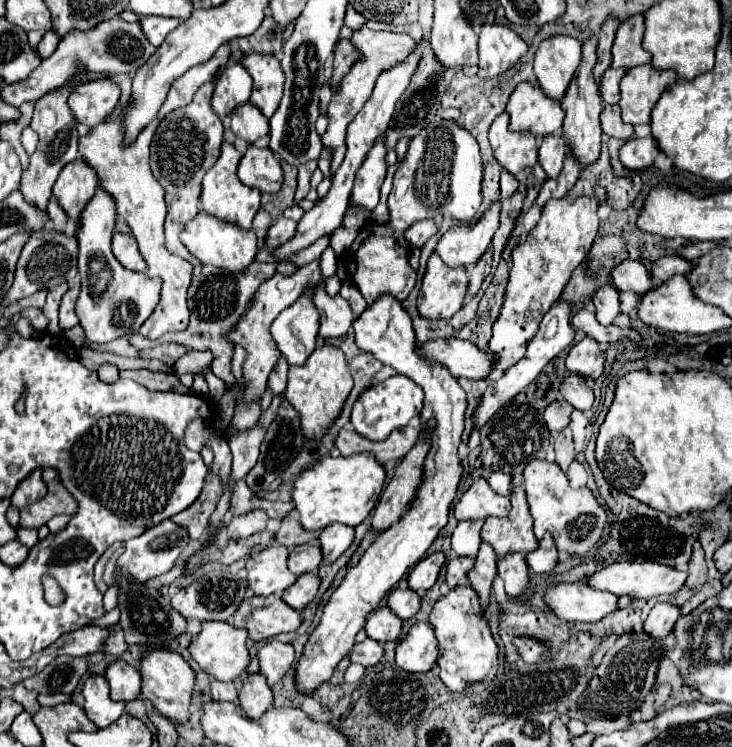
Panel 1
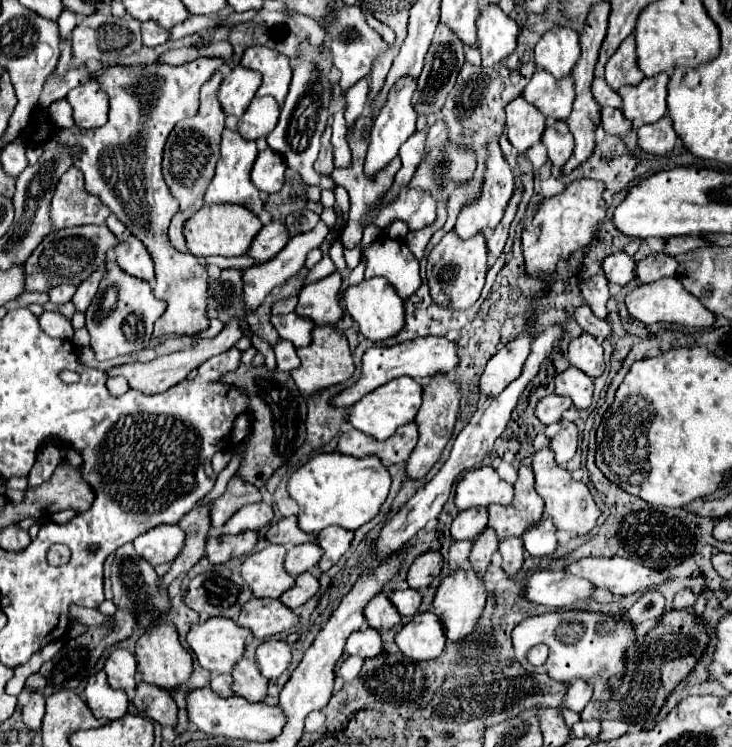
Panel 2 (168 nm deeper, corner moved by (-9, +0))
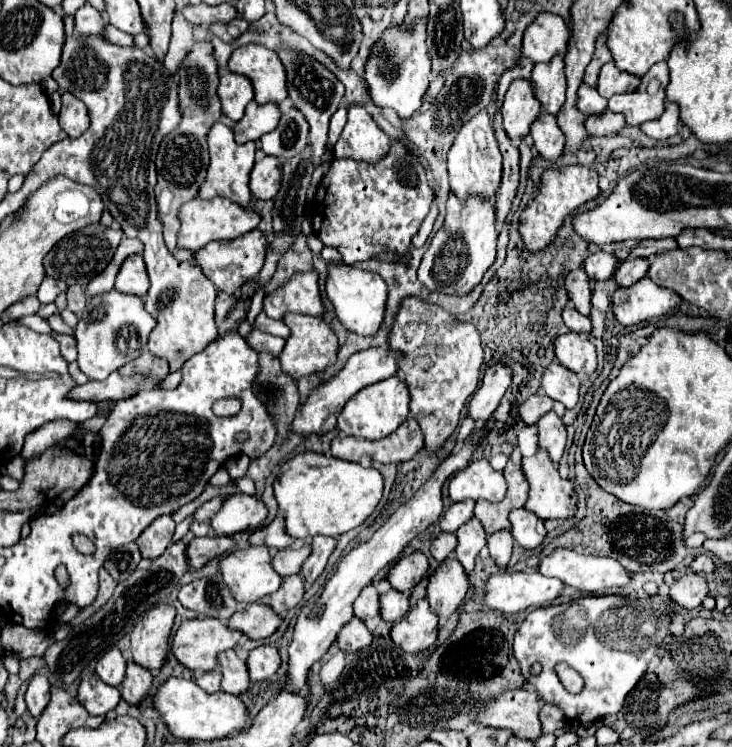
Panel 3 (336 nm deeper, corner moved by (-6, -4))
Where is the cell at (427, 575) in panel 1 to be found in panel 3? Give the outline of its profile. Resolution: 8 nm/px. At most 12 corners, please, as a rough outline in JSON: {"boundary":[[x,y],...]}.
{"boundary":[[424,553],[404,555],[388,573],[394,589],[410,595],[428,571]]}

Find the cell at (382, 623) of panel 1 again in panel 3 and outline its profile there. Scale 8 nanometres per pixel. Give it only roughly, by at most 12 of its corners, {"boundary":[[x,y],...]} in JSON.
{"boundary":[[374,585],[354,601],[354,615],[362,621],[380,619],[380,595]]}

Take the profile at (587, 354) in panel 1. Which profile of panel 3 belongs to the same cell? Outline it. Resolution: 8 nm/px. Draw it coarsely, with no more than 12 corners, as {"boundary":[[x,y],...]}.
{"boundary":[[578,333],[554,343],[558,361],[580,377],[596,371],[596,349]]}

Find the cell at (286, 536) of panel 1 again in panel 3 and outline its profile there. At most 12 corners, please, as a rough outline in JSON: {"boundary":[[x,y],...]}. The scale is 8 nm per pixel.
{"boundary":[[284,517],[250,535],[252,545],[286,549],[294,543],[286,535]]}

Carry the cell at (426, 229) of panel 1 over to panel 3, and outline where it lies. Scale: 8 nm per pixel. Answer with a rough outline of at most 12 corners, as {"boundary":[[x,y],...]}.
{"boundary":[[402,143],[334,159],[312,227],[348,265],[404,255],[434,191]]}

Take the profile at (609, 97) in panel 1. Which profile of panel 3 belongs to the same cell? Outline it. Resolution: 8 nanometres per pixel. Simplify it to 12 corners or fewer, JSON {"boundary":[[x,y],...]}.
{"boundary":[[580,85],[578,109],[584,115],[602,113],[608,101],[594,87]]}

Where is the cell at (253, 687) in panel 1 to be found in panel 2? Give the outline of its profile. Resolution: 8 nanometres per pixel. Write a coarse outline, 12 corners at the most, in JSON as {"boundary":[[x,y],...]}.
{"boundary":[[239,659],[231,669],[233,693],[263,701],[267,681],[255,661]]}

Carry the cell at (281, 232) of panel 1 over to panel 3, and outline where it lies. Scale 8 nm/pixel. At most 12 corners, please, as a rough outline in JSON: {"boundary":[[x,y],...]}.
{"boundary":[[268,235],[208,243],[196,265],[232,295],[266,261]]}

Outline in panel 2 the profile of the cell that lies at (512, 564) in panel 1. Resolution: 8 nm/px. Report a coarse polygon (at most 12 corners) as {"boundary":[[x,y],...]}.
{"boundary":[[521,537],[499,543],[503,571],[515,575],[525,559]]}

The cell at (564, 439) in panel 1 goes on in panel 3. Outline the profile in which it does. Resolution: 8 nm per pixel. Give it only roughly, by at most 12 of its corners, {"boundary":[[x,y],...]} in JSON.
{"boundary":[[554,411],[536,423],[540,449],[558,465],[566,449],[566,425]]}

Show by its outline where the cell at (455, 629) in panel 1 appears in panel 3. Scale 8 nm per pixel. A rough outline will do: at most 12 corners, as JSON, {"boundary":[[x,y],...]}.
{"boundary":[[458,559],[430,575],[430,609],[444,621],[464,601],[468,575]]}

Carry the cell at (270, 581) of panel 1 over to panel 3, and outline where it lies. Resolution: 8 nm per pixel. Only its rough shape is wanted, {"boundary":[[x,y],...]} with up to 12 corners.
{"boundary":[[264,545],[230,553],[220,569],[234,599],[282,585]]}

